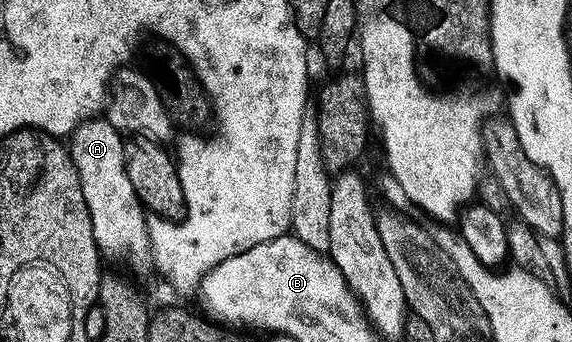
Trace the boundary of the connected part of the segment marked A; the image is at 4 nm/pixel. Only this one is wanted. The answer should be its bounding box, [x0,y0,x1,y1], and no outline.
[68,117,152,273]

